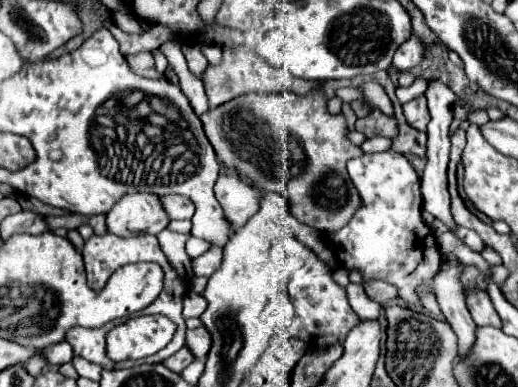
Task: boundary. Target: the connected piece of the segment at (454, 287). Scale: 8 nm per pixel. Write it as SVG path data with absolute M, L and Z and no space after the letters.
M447 254L447 270L443 270L437 278L435 278L435 290L437 290L437 302L443 310L443 314L447 316L449 326L453 328L453 332L459 338L459 360L467 358L467 354L471 354L471 348L475 344L475 322L465 306L465 298L463 298L463 290L461 290L461 282L459 282L459 274L461 268L457 266L457 258Z

